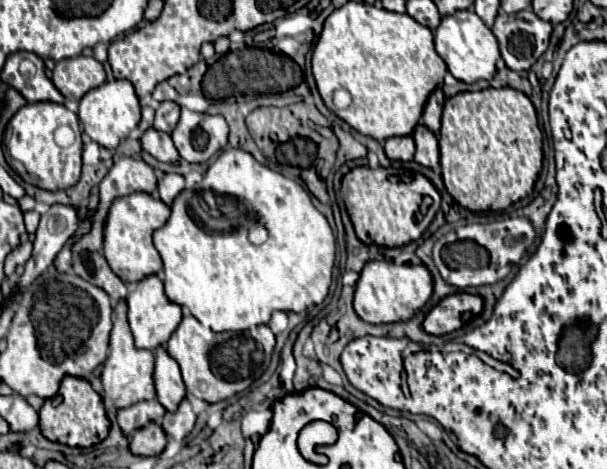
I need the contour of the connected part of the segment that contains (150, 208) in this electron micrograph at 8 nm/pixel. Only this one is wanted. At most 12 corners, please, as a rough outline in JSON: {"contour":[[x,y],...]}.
{"contour":[[157,196],[117,198],[105,224],[111,270],[139,282],[163,270],[153,232],[171,210]]}

